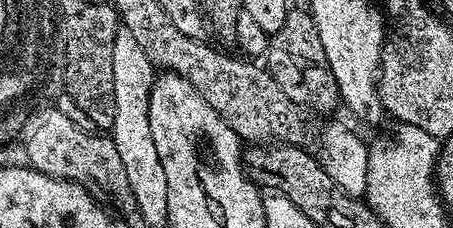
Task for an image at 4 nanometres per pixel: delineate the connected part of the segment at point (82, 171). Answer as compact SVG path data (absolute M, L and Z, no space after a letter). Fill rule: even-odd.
M44 109L37 117L36 114L29 116L22 130L27 164L40 173L63 181L77 181L80 185L93 190L101 189L102 192L127 202L132 192L126 171L122 167L122 158L118 155L118 147L114 147L111 136L91 132L79 129L60 109Z

